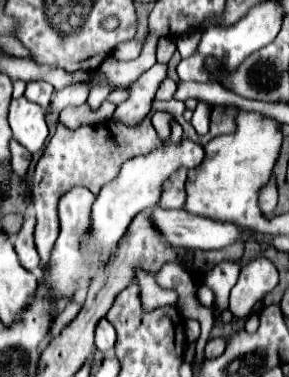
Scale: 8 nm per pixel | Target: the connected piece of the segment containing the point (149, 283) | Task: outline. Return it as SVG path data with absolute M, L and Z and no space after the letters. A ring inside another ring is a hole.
M136 270L136 284L142 290L144 310L154 310L158 306L178 306L178 294L174 290L164 290L154 282L154 276Z

